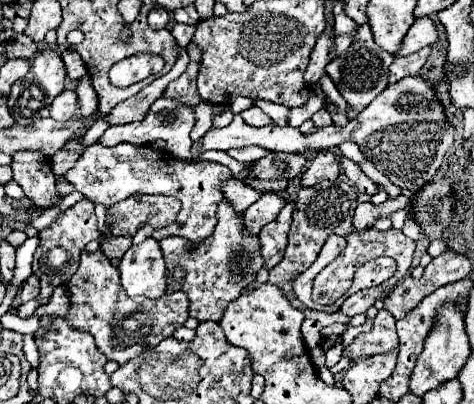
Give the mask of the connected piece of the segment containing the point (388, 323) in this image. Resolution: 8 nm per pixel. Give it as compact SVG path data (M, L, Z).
M382 309L376 315L374 327L368 333L360 333L350 345L346 345L344 355L350 355L350 359L366 359L394 349L396 343L396 319Z

